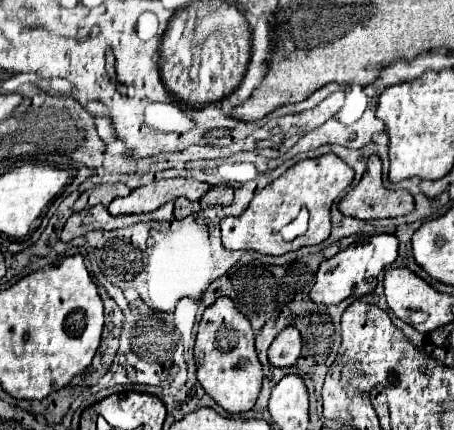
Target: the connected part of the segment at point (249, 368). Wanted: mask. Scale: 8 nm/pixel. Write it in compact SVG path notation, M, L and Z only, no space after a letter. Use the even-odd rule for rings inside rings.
M218 298L210 308L204 310L196 336L194 360L198 382L206 394L228 414L248 412L256 404L262 386L262 366L254 350L254 334L250 322L234 308L232 300Z

